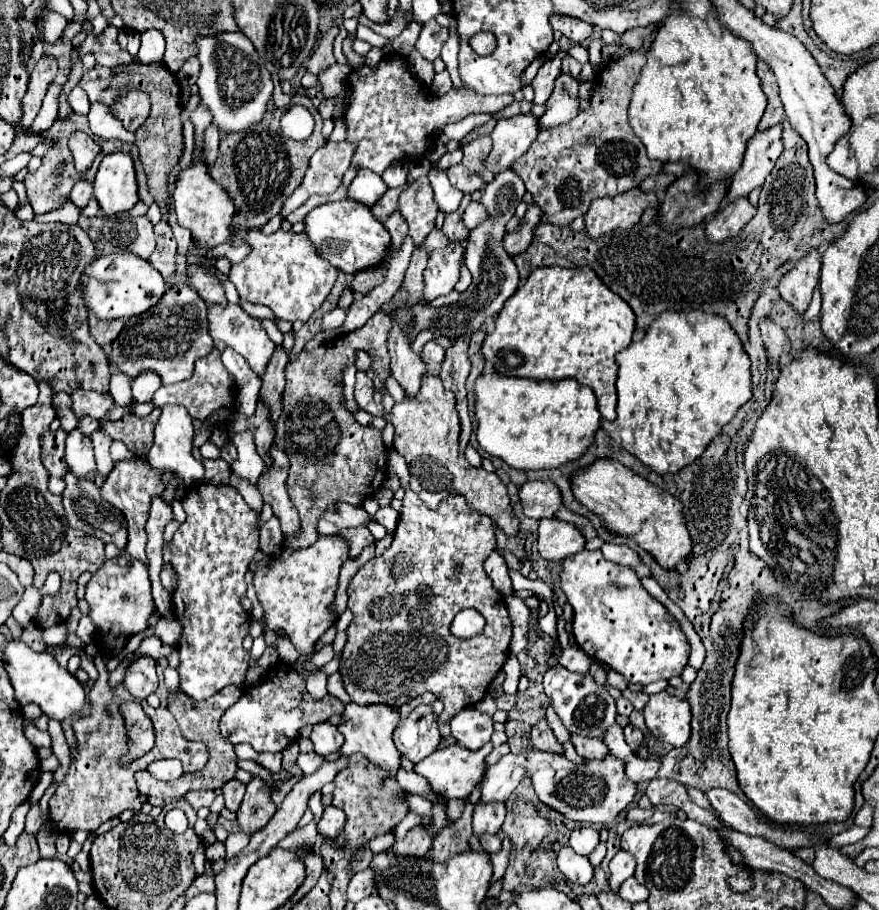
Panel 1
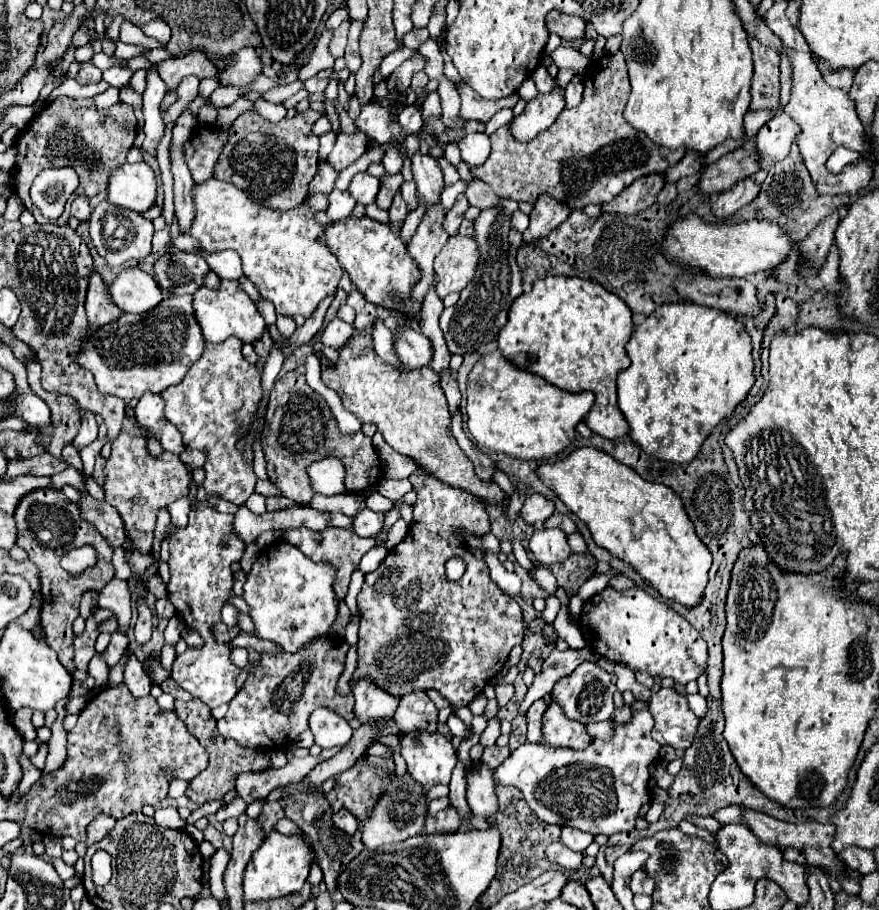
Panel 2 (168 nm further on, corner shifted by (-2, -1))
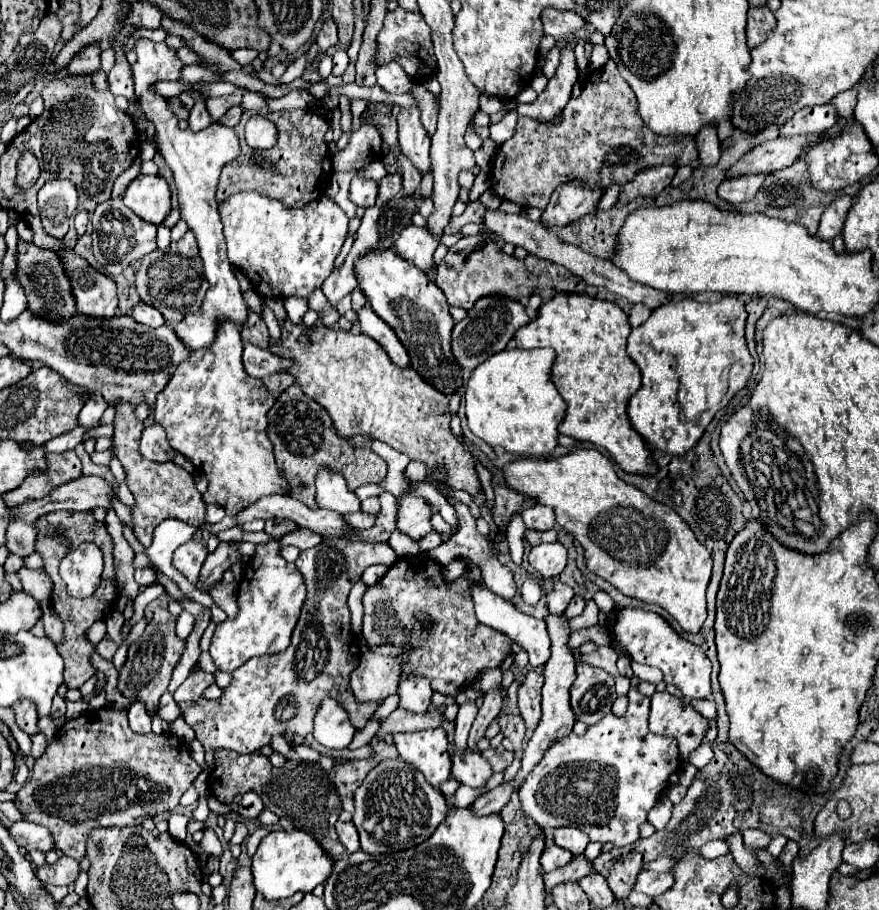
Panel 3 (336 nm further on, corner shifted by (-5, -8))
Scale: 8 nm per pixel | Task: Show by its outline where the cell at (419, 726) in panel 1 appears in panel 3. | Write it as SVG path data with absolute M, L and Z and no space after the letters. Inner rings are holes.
M404 679L398 687L400 707L412 713L426 713L432 699L432 687L428 679Z

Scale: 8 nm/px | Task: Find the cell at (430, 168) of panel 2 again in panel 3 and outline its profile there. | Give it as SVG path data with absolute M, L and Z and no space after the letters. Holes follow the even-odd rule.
M416 107L402 109L398 115L398 141L404 155L412 161L416 169L424 173L430 171L430 139L420 123L420 111Z

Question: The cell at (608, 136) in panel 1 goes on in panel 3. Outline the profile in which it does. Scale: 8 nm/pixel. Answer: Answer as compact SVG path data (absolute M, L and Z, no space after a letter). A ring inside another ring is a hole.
M610 59L602 69L592 71L588 77L582 93L578 97L572 97L568 105L562 111L560 123L538 123L530 117L520 117L516 125L516 133L512 139L502 143L496 151L494 163L492 163L492 191L498 199L516 203L520 207L538 207L544 209L548 205L550 193L570 181L580 181L588 189L602 189L606 191L612 185L626 185L636 177L636 173L658 167L658 165L692 165L698 159L696 155L696 143L694 139L664 139L658 135L652 135L644 123L640 123L640 117L636 115L636 95L632 95L632 89L628 83L620 77L616 63Z

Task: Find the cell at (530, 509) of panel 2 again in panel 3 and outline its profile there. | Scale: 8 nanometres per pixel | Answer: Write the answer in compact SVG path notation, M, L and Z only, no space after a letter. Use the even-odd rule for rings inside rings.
M536 505L536 507L524 509L522 519L528 529L536 529L536 531L548 531L556 525L554 511L552 511L552 507L546 507L546 505Z

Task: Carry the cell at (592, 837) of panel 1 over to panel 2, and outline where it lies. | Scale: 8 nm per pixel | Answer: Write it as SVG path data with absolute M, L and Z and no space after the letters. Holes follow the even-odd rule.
M561 828L561 842L571 850L583 852L593 842L593 834L577 828Z

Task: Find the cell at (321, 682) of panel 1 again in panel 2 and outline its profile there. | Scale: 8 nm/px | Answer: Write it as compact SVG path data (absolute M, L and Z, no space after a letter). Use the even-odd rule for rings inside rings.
M275 542L269 548L263 548L257 562L253 562L247 572L247 582L243 586L243 600L251 608L255 624L253 636L269 640L285 652L297 652L317 636L326 636L335 621L339 604L332 588L335 580L332 568L325 562L309 560L287 542Z

